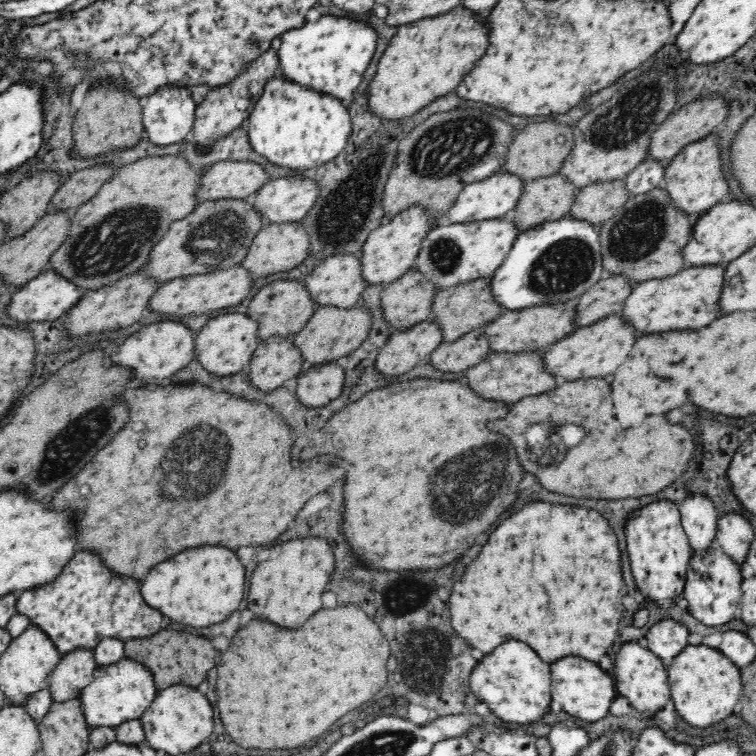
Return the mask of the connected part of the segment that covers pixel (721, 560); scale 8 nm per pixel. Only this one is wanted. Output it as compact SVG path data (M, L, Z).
M714 543L709 550L696 550L690 557L686 572L686 583L682 594L688 601L690 614L706 626L718 626L730 622L736 612L740 613L744 578L740 564L736 564Z

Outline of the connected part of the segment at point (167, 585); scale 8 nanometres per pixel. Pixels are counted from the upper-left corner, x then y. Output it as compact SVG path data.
M198 546L154 566L142 580L142 596L148 606L158 608L174 622L204 628L222 622L244 598L244 566L236 552L224 546Z

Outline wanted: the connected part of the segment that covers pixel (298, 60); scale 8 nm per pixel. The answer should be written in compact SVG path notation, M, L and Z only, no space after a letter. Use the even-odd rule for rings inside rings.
M328 14L320 16L316 22L306 21L301 28L282 35L278 57L283 76L302 86L310 86L314 91L336 96L350 106L350 98L374 58L377 44L378 33L370 23Z

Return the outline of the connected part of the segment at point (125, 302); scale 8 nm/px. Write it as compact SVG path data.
M143 268L116 280L114 284L103 286L95 291L86 291L78 304L69 310L69 316L65 321L68 334L70 336L82 336L82 334L102 336L108 330L118 330L118 328L134 324L148 311L149 300L161 284L162 282L151 278Z

